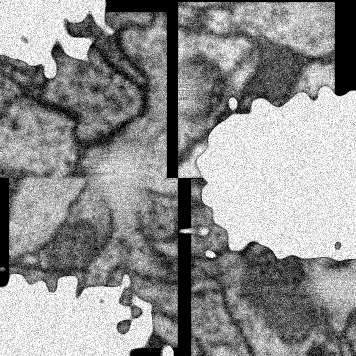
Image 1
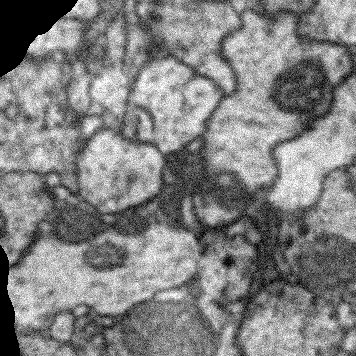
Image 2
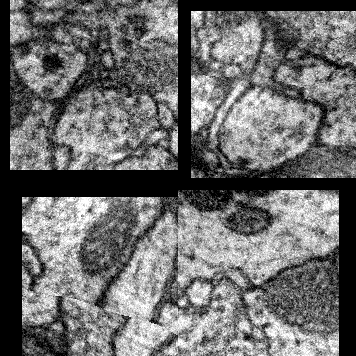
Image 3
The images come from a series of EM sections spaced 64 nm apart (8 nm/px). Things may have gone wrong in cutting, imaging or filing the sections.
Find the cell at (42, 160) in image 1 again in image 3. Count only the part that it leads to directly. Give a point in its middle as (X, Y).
(262, 130)

